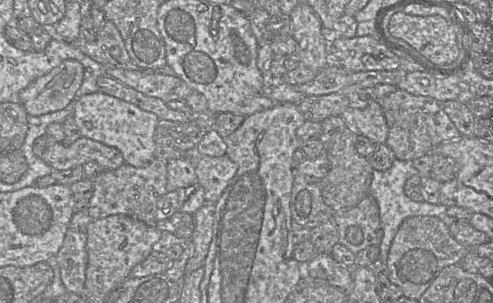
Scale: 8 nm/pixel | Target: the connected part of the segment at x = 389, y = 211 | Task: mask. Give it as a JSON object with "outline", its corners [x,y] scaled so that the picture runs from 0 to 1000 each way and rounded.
{"outline":[[[801,525],[793,551],[781,564],[759,561],[755,571],[755,597],[748,617],[748,644],[755,647],[769,683],[769,719],[777,779],[769,805],[769,848],[761,865],[761,884],[775,891],[785,865],[789,822],[795,792],[805,769],[813,736],[836,713],[882,713],[897,726],[909,749],[923,736],[925,726],[913,716],[905,693],[907,683],[897,673],[874,673],[864,663],[844,667],[828,653],[819,634],[822,601],[836,581],[846,578],[848,568],[834,528]]]}

